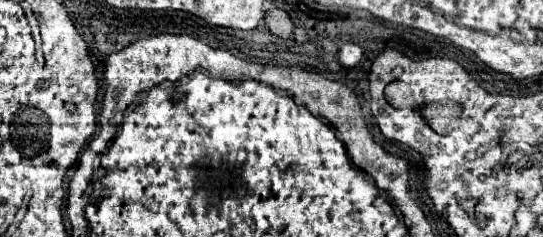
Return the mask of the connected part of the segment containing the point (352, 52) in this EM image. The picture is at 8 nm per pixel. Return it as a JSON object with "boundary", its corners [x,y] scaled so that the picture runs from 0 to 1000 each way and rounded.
{"boundary":[[[634,181],[622,215],[622,249],[630,257],[634,283],[652,283],[667,249],[667,207],[652,181]]]}

